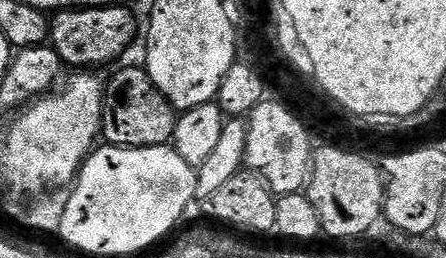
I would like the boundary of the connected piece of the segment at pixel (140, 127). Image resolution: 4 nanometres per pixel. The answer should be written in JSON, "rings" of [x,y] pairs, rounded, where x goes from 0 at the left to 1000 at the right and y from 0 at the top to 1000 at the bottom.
{"rings":[[[323,264],[271,267],[253,302],[242,302],[226,465],[226,508],[242,558],[278,578],[379,562],[399,450],[399,426],[359,360]]]}

